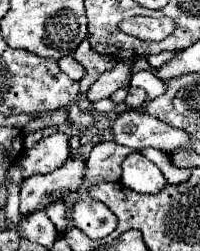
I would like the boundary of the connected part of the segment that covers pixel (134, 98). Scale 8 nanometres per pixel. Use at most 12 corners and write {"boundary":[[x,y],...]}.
{"boundary":[[129,87],[125,105],[137,109],[145,103],[147,93]]}

